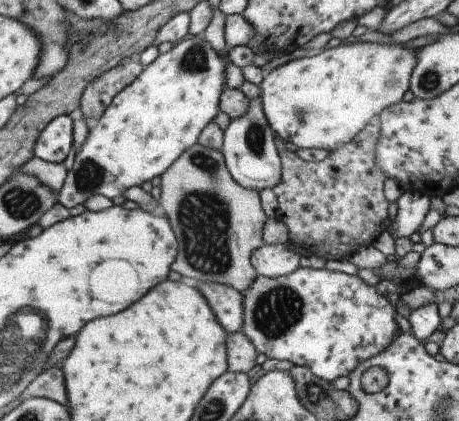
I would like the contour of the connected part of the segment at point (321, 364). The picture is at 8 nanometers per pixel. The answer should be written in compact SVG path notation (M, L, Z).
M297 268L286 276L276 278L266 278L256 275L255 279L246 287L242 295L242 326L240 331L244 333L244 336L250 341L250 344L255 348L257 354L262 354L266 356L266 358L278 361L291 361L295 366L306 367L314 376L326 382L331 382L340 376L347 376L354 370L354 367L356 367L359 362L381 353L394 339L394 331L398 328L394 320L394 307L392 307L383 296L379 295L374 287L363 283L355 273L346 275L344 273L327 271L325 268Z

